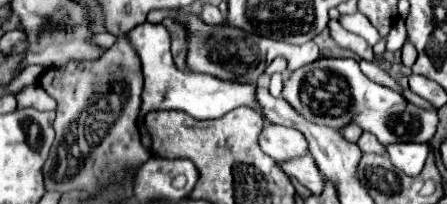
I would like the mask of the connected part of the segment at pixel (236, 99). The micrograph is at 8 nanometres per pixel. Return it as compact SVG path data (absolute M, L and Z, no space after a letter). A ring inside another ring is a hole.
M144 22L136 28L132 28L126 36L142 60L144 94L142 94L140 118L144 118L144 114L150 110L160 110L160 108L182 110L182 112L194 116L196 120L220 118L226 112L234 110L236 106L250 106L256 112L260 112L260 104L256 100L256 82L228 82L228 80L220 80L210 74L180 72L172 62L170 32L162 24Z

